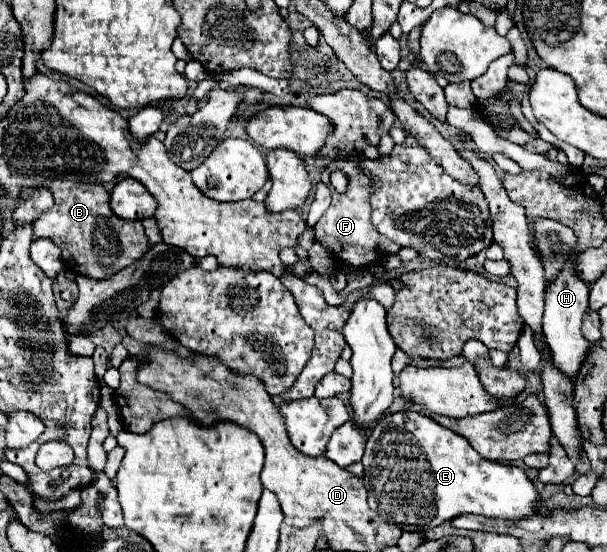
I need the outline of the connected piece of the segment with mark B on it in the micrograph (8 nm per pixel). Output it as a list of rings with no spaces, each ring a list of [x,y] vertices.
[[[54,181],[50,191],[56,199],[54,207],[42,213],[34,223],[34,237],[48,237],[62,249],[62,261],[68,271],[94,279],[108,279],[116,271],[128,267],[148,249],[148,237],[142,221],[118,219],[110,211],[110,193],[102,183]]]

